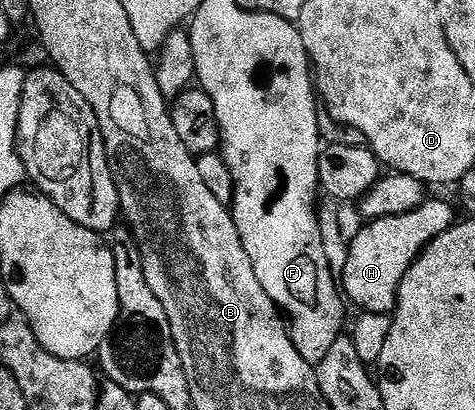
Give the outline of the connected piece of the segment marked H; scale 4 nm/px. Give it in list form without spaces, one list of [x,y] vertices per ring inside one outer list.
[[[428,200],[404,216],[376,218],[367,221],[360,236],[350,243],[348,264],[340,275],[340,286],[345,297],[367,314],[387,314],[398,305],[398,289],[412,264],[430,245],[432,239],[448,232],[455,225],[454,210],[446,202]]]

